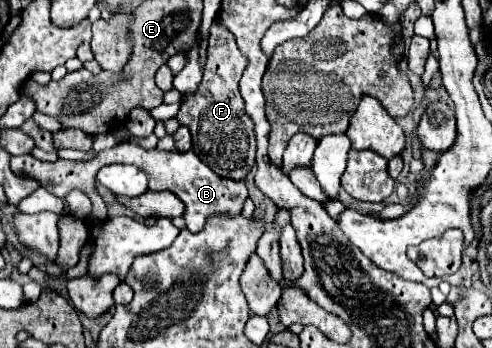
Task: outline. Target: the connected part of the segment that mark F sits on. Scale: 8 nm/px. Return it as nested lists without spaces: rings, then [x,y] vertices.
[[[215,18],[208,38],[208,58],[204,66],[204,78],[196,92],[182,94],[180,110],[176,118],[180,124],[188,126],[192,132],[194,154],[210,166],[218,176],[242,180],[254,168],[254,122],[246,116],[242,96],[238,92],[238,82],[242,70],[246,68],[246,58],[240,54],[234,35],[221,26]]]

